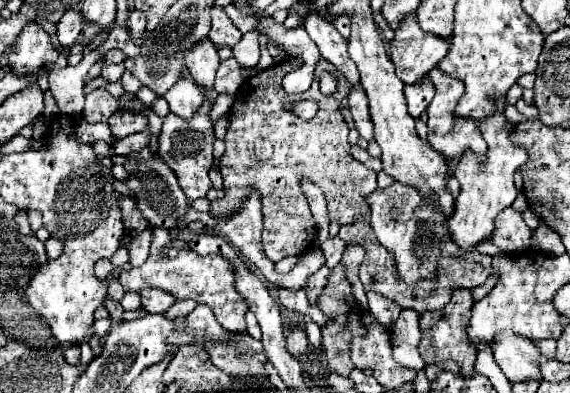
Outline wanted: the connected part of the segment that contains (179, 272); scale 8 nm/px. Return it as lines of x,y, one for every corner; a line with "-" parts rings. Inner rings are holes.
149,226
153,231
153,240
150,246
150,256
140,268
124,270
118,280
124,286
124,290
140,292
144,288
160,288
176,296
176,300
194,300
196,304
206,304
212,308
218,324
224,330
246,334
246,320
244,314
248,310
248,302
238,294
236,290
236,274
234,264
222,254
208,254
200,256
190,248
184,248
178,252
176,258
160,256
160,250
170,244
170,234
166,228

